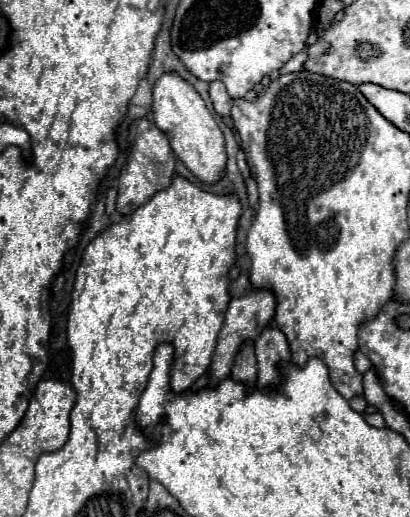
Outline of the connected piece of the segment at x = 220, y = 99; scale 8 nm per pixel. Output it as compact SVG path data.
M212 81L210 83L210 99L214 103L214 111L220 117L230 117L230 107L232 107L232 97L228 95L228 91L224 89L222 81Z

